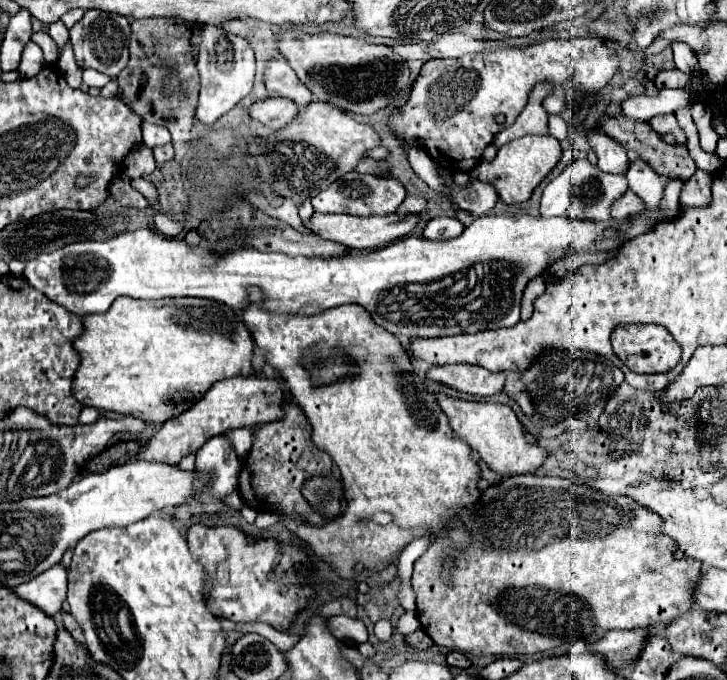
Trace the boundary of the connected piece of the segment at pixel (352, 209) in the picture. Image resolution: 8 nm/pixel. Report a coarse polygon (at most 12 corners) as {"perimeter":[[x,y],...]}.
{"perimeter":[[350,171],[312,199],[318,213],[394,213],[406,197],[396,177]]}

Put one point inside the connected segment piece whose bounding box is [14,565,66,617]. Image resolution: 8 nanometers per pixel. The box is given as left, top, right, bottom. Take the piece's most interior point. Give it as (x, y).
(47, 592)

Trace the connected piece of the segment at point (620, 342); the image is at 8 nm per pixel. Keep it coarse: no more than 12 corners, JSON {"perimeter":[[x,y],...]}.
{"perimeter":[[662,325],[614,329],[616,357],[636,373],[668,373],[680,347]]}

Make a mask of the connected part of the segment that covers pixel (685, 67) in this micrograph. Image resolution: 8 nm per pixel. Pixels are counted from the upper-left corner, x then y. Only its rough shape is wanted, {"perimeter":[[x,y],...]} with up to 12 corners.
{"perimeter":[[674,43],[674,63],[682,73],[700,71],[686,43]]}

